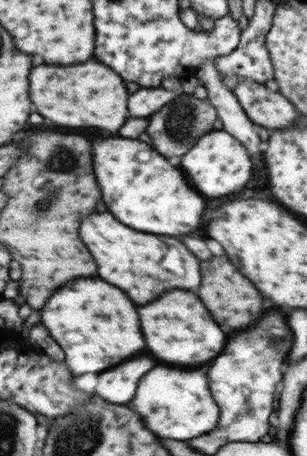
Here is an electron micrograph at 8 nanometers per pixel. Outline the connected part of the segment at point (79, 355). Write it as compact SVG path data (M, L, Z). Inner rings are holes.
M79 278L67 284L67 288L59 288L51 296L51 304L41 308L41 322L65 352L65 364L71 364L75 376L103 372L145 350L133 302L119 288L97 278Z

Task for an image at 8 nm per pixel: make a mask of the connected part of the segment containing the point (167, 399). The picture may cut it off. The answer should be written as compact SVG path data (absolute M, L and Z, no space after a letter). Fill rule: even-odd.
M155 366L151 372L147 372L147 376L143 376L143 384L139 384L139 396L135 396L133 408L139 412L139 416L143 416L143 420L147 420L147 428L151 428L155 436L171 440L187 440L209 432L219 414L209 396L203 370L181 370L169 366Z

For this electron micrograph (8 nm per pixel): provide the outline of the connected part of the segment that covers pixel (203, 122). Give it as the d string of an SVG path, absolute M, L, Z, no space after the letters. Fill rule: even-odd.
M179 94L167 102L163 108L159 108L155 114L149 116L151 124L147 124L147 134L151 138L151 146L157 152L163 152L163 156L183 156L199 136L207 134L215 122L215 109L211 104L206 104L205 99L201 100L192 94ZM175 132L175 136L173 136Z

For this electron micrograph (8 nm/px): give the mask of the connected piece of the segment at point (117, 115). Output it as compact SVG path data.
M95 60L73 66L35 66L35 72L31 72L31 104L35 104L35 112L59 126L117 130L127 118L125 100L127 92L121 78Z

